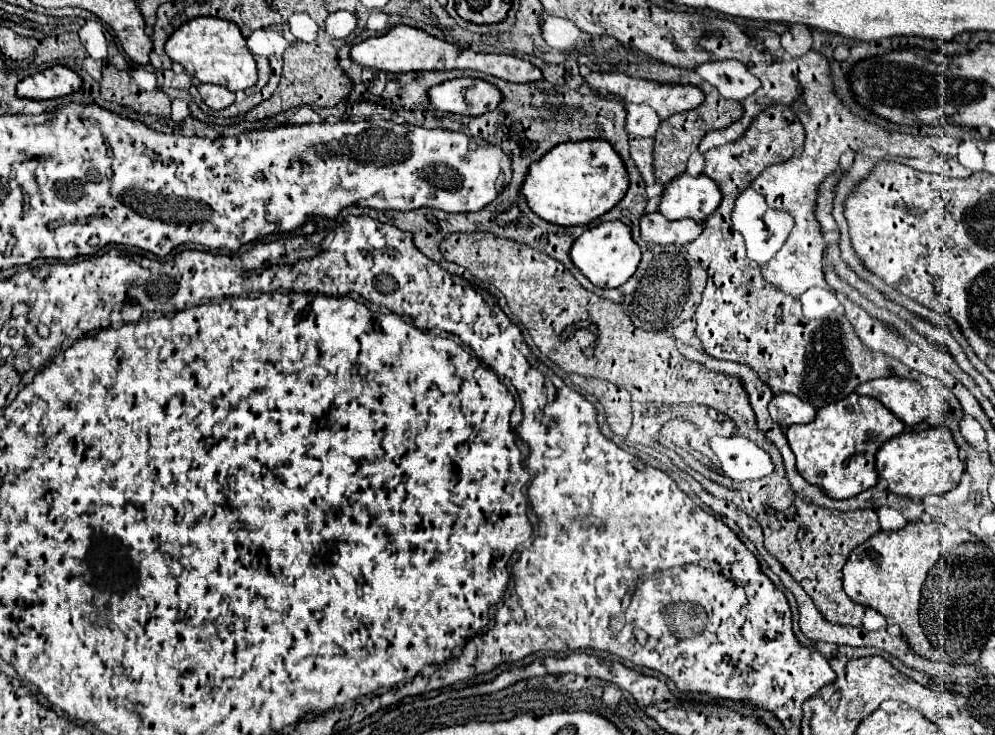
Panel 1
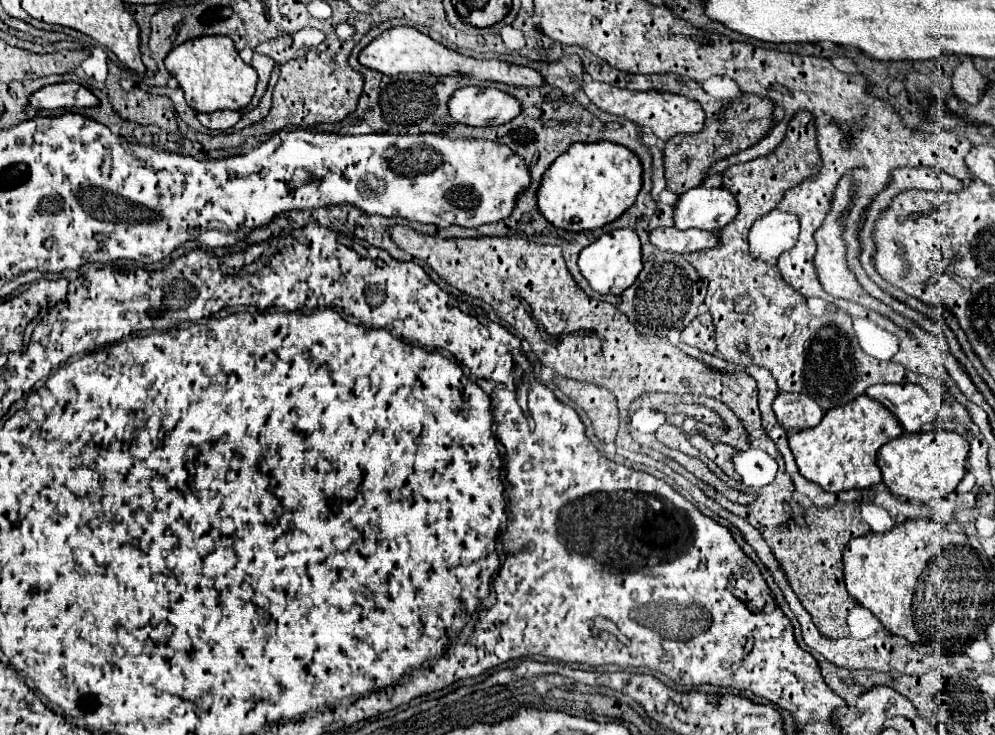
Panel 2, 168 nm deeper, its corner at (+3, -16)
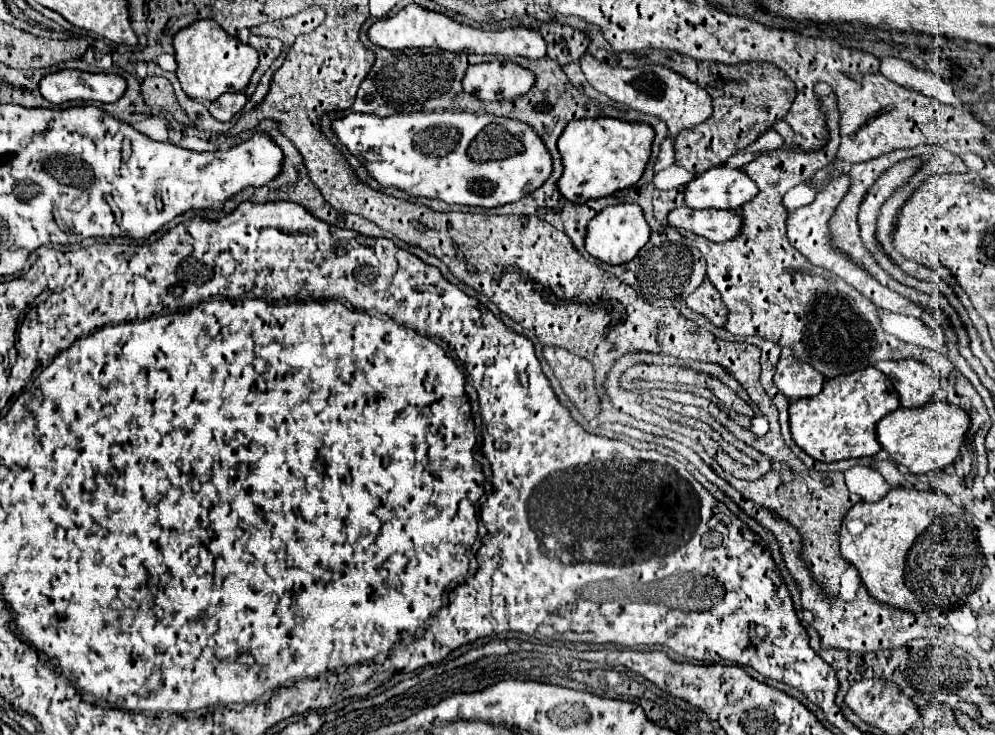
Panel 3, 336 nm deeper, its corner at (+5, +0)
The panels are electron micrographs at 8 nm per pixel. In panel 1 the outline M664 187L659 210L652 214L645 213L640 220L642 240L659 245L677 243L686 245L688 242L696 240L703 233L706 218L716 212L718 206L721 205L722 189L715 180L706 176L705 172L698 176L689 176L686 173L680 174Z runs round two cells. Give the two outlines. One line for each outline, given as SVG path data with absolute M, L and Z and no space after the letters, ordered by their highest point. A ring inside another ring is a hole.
M705 172L698 176L680 174L664 187L658 211L673 221L691 218L705 223L723 198L719 184Z
M659 211L645 213L640 220L640 234L642 240L651 244L672 245L679 243L686 245L696 240L703 233L705 223L691 218L669 220Z

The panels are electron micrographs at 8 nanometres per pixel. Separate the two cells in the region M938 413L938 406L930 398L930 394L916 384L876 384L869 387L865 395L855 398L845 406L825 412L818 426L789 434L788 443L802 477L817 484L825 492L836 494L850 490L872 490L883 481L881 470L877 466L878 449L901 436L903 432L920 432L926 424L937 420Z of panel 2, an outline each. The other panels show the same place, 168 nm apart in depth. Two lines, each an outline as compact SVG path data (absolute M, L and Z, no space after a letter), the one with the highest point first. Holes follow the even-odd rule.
M876 384L865 392L898 420L905 433L920 432L938 416L938 406L924 388L916 384Z
M863 395L848 402L845 406L825 412L818 426L789 434L788 443L802 477L817 484L825 492L836 494L850 490L872 490L874 486L882 482L881 470L877 466L878 449L901 436L903 432L903 428L891 412L876 400L868 398L868 395Z

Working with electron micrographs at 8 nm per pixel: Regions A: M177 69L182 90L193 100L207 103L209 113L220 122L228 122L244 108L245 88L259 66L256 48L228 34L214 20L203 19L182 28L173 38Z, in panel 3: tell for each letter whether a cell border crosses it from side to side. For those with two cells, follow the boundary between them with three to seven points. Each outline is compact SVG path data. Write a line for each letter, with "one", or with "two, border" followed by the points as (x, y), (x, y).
A: two, border (244, 93), (222, 93), (207, 103)

